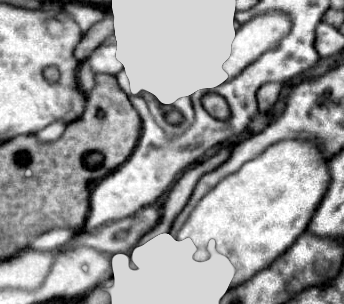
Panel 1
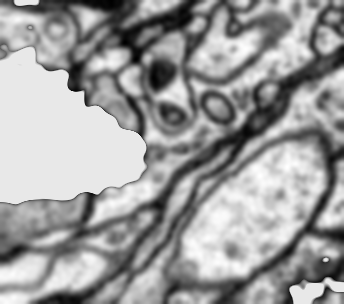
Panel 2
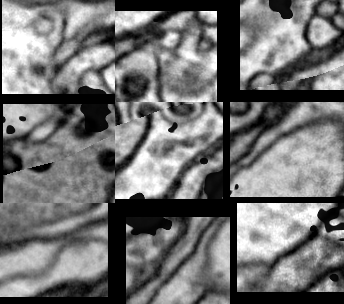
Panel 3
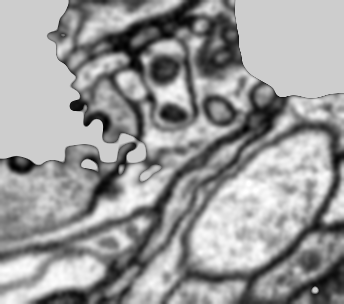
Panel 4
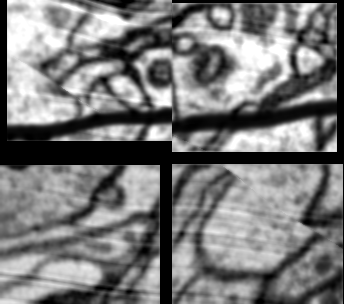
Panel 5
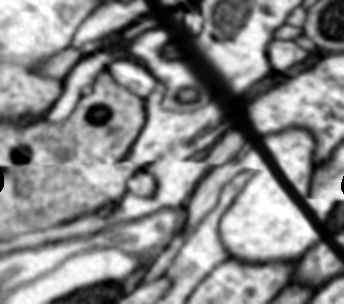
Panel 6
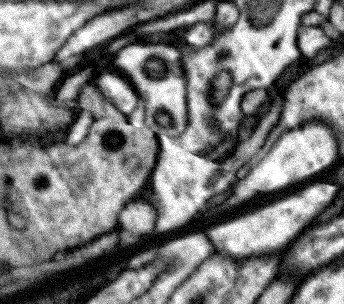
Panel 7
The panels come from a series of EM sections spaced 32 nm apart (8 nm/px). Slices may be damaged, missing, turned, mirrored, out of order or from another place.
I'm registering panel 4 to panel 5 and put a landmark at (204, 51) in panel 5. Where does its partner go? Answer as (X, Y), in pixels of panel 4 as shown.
(222, 34)

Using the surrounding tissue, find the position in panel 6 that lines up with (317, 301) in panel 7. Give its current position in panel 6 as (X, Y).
(339, 303)

